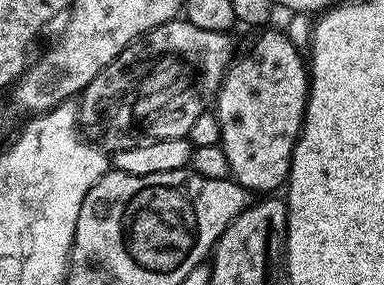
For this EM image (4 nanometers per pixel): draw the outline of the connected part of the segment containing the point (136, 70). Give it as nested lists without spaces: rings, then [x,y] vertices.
[[[176,18],[139,37],[122,52],[93,82],[89,82],[81,93],[79,122],[92,144],[108,154],[126,148],[136,148],[152,140],[181,138],[191,131],[193,122],[208,111],[209,102],[219,95],[223,75],[233,63],[236,55],[231,45],[232,37],[217,30],[201,30],[185,18]]]

